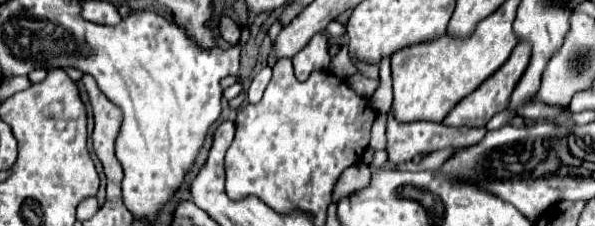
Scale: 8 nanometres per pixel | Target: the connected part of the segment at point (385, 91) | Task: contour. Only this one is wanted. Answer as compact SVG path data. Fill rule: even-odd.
M385 58L379 63L380 85L370 98L370 103L377 113L387 114L393 101L392 77L390 58Z

